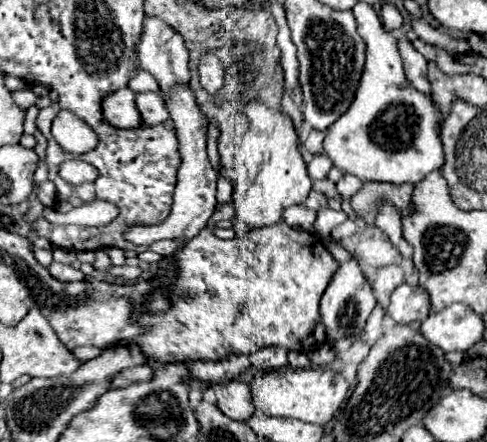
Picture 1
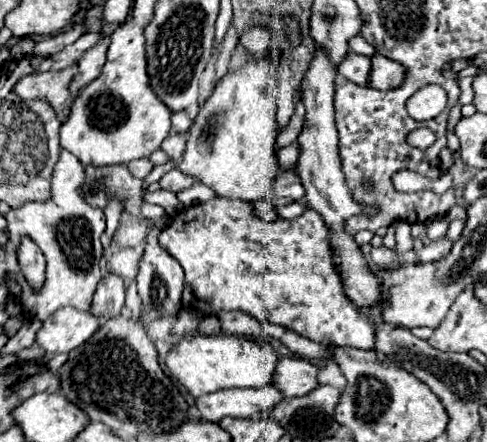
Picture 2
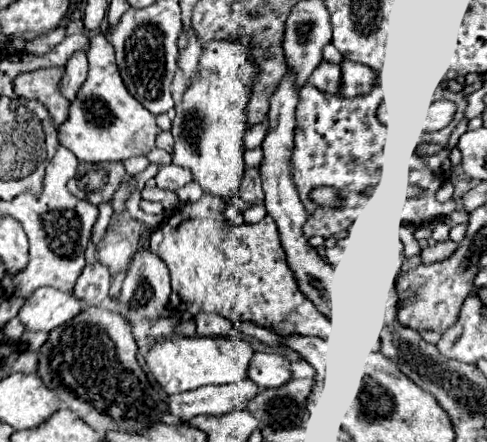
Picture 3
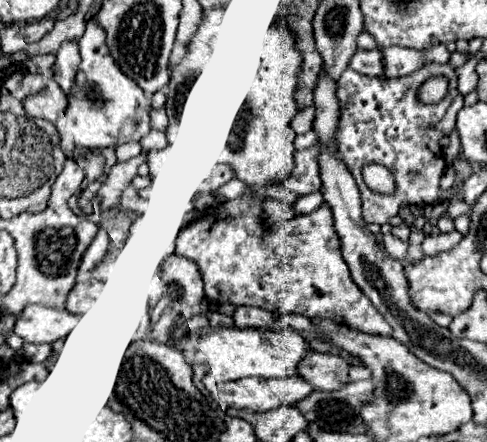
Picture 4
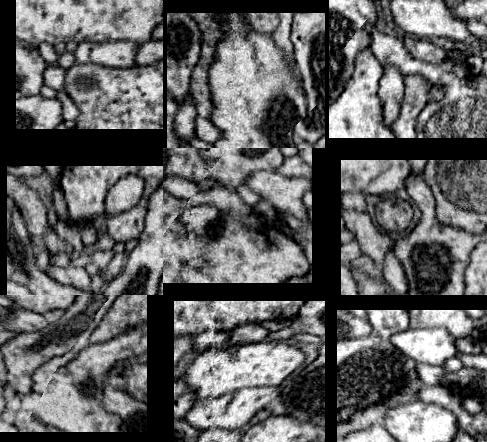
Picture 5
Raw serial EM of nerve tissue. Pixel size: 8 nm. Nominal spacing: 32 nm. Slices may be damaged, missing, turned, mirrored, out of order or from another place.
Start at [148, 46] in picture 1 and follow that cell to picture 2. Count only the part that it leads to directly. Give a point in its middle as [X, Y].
[336, 16]

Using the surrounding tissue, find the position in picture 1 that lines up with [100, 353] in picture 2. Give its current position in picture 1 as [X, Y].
[411, 360]

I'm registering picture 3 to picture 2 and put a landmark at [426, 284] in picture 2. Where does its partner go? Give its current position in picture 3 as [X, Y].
[434, 282]

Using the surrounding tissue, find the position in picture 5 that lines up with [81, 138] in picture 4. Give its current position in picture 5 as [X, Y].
[396, 183]

